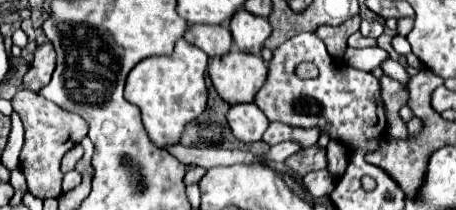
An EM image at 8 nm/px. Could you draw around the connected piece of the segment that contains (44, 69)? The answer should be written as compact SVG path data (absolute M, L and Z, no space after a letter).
M41 44L35 52L35 60L31 64L31 70L23 78L25 88L35 92L41 86L45 86L51 80L51 74L55 70L55 62L57 62L57 54L55 54L53 46L51 44Z

